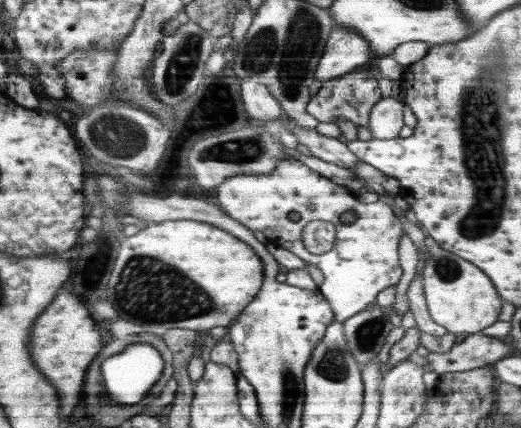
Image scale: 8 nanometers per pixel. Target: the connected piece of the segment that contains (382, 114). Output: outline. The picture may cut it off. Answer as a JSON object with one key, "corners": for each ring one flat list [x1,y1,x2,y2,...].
{"corners":[[391,96,382,97,373,106,369,114,369,128,373,139,395,139,405,125,403,119,404,102,397,101]]}

